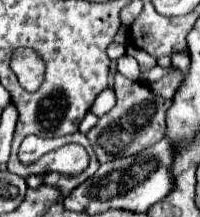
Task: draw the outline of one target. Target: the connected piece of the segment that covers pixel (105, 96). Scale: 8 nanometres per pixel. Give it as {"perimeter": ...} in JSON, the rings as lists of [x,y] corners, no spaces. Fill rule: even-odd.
{"perimeter":[[[107,87],[105,91],[101,91],[101,93],[99,93],[99,97],[95,99],[95,103],[93,103],[93,109],[91,109],[91,111],[93,111],[95,115],[99,115],[99,117],[101,117],[101,115],[105,115],[113,105],[115,105],[115,91],[113,91],[111,87]]]}

